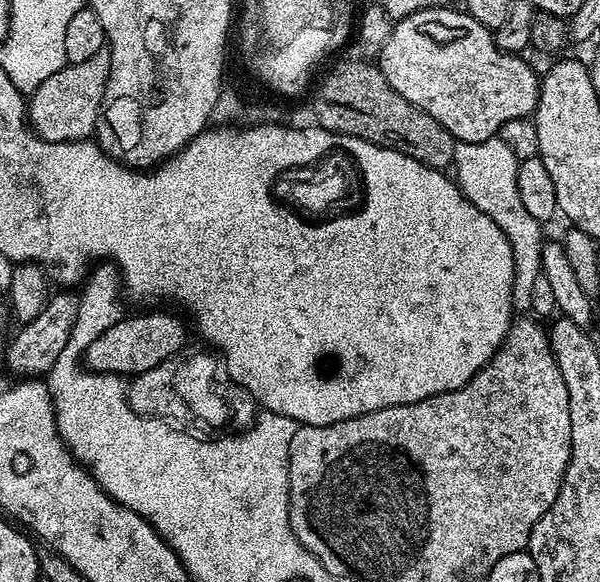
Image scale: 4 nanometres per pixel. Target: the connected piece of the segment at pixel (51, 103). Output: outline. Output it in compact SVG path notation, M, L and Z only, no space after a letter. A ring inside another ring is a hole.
M102 50L87 62L66 63L47 82L43 82L27 96L27 124L40 139L51 142L87 140L97 131L101 103L109 77L109 53Z

